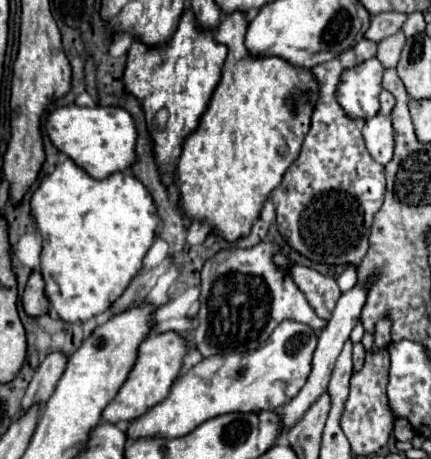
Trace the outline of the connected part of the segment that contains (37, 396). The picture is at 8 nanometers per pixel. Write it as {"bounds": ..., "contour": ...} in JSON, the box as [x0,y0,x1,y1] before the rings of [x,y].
{"bounds":[22,350,68,412],"contour":[[[58,350],[50,352],[42,360],[42,364],[38,366],[38,370],[36,370],[28,390],[26,390],[26,396],[22,400],[22,412],[34,402],[38,402],[42,406],[46,404],[46,400],[52,396],[52,392],[56,388],[56,382],[60,380],[60,376],[66,368],[66,362],[68,362],[68,356],[64,352],[58,352]]]}

